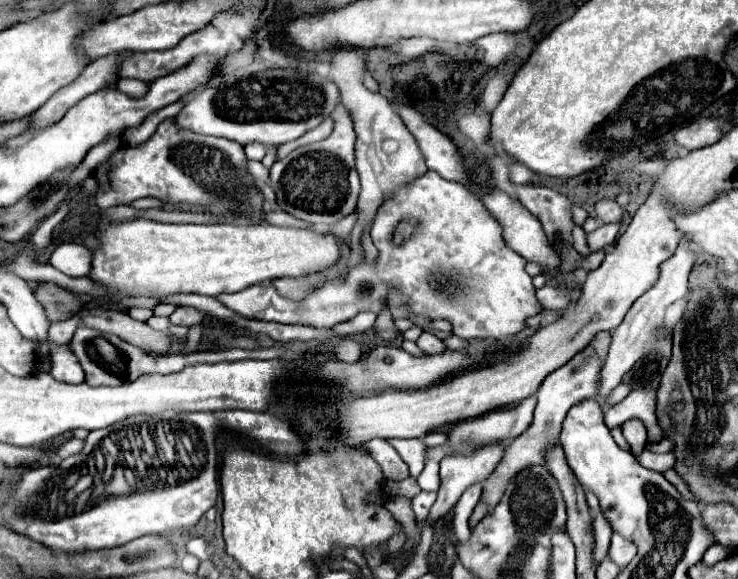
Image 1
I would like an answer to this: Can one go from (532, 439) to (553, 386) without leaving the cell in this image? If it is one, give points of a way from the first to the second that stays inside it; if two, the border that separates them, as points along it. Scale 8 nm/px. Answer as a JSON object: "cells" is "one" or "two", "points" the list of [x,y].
{"cells":"one","points":[[542,416]]}

